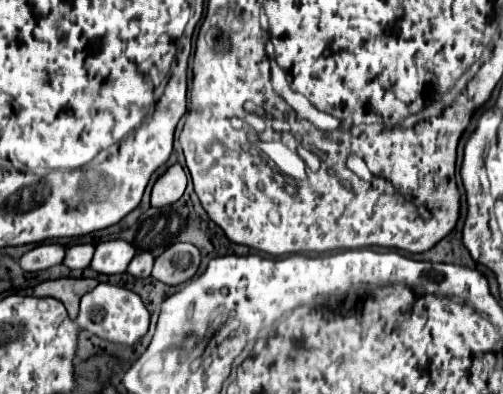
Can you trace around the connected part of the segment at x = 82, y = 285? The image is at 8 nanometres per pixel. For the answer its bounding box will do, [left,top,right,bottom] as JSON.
[32,279,98,319]

